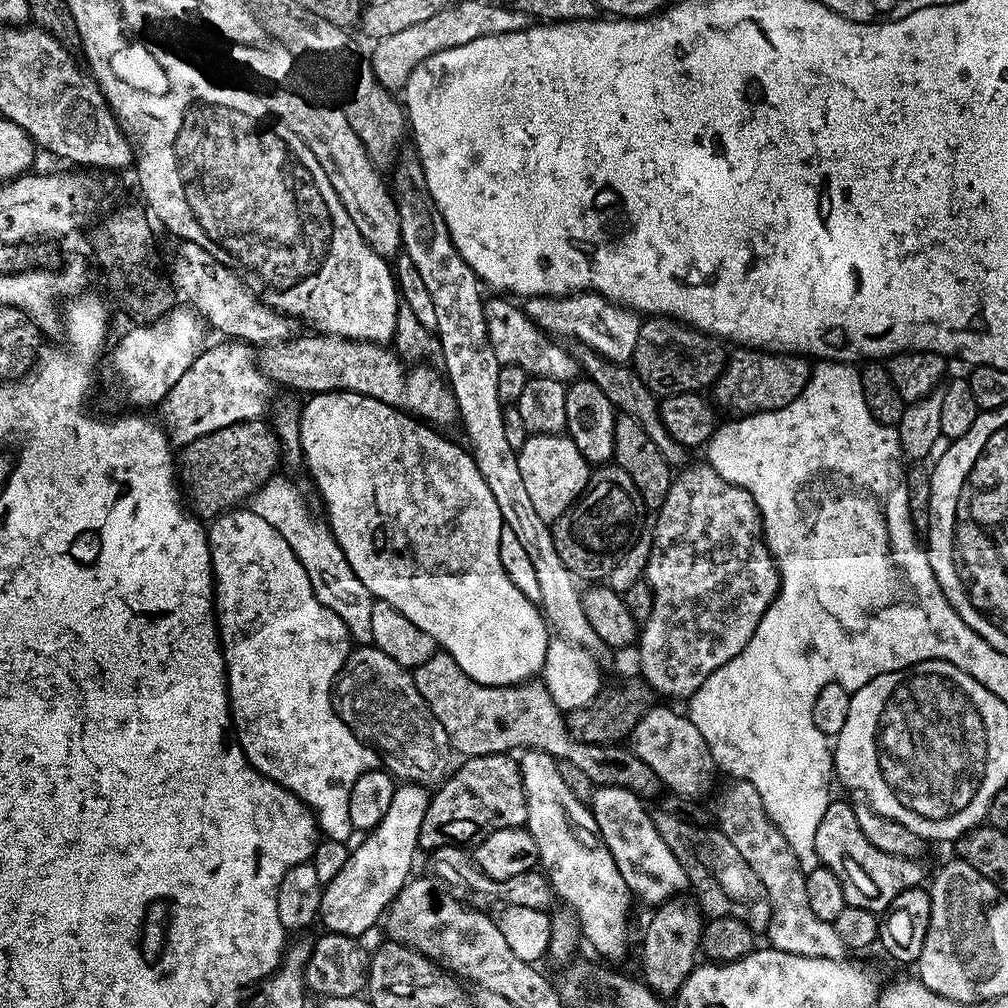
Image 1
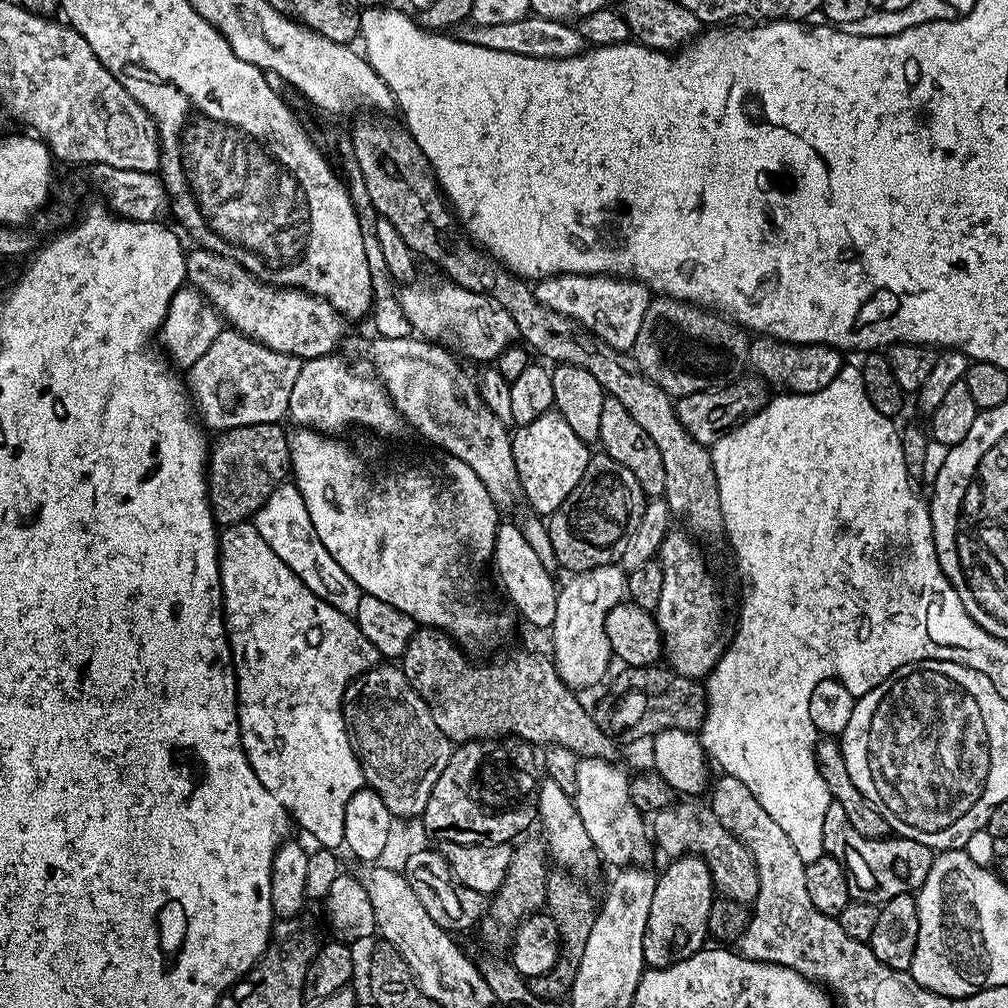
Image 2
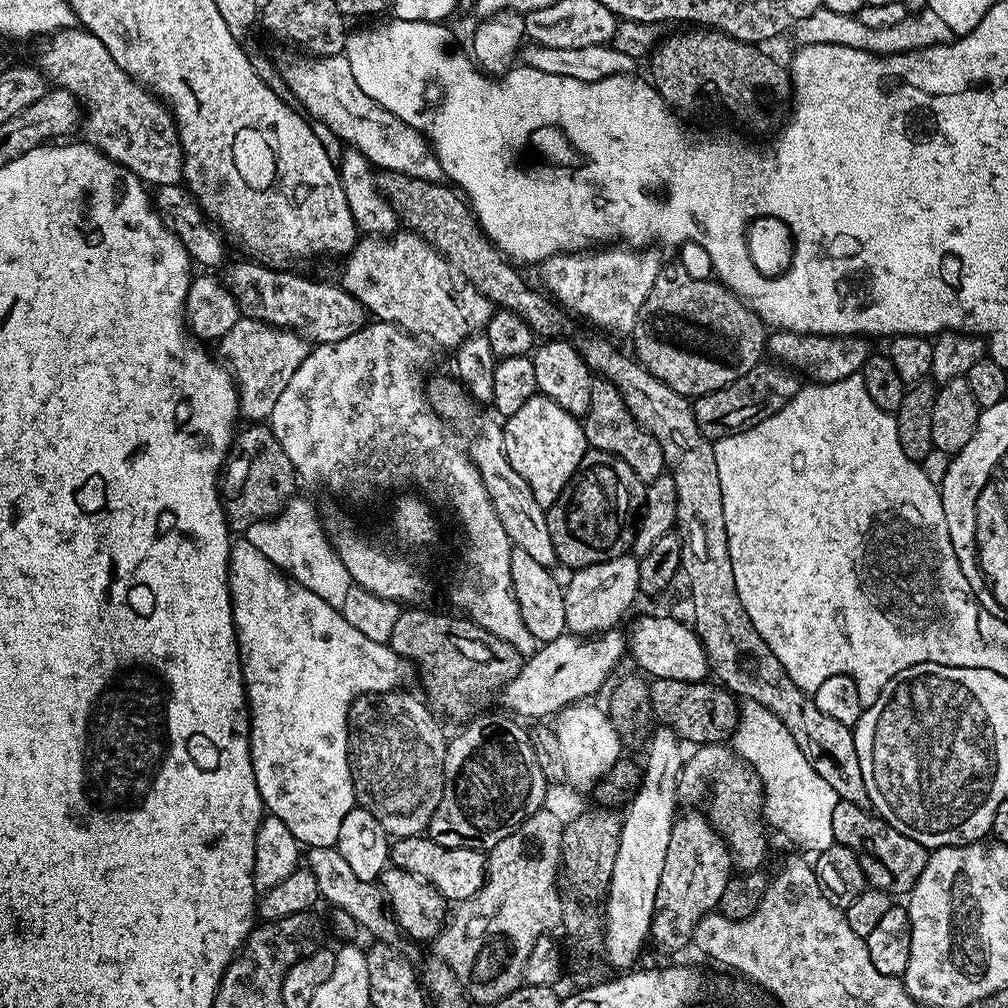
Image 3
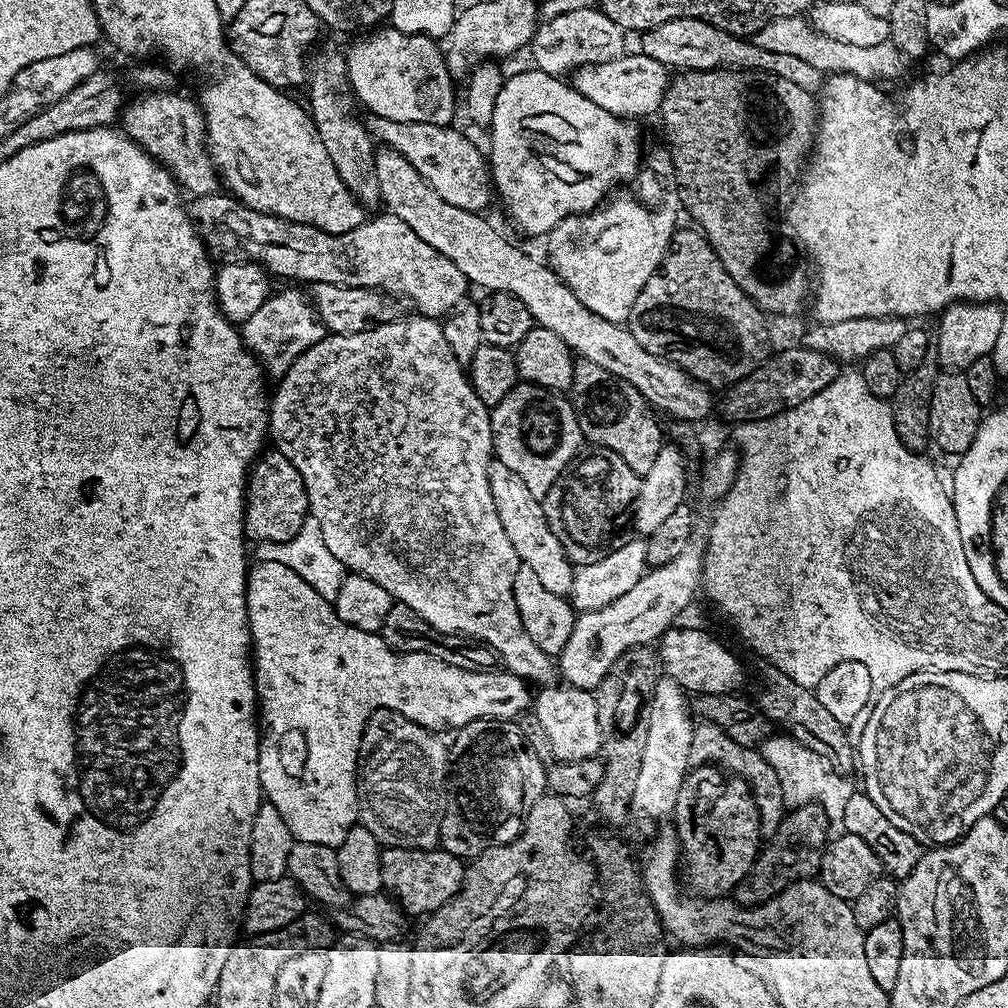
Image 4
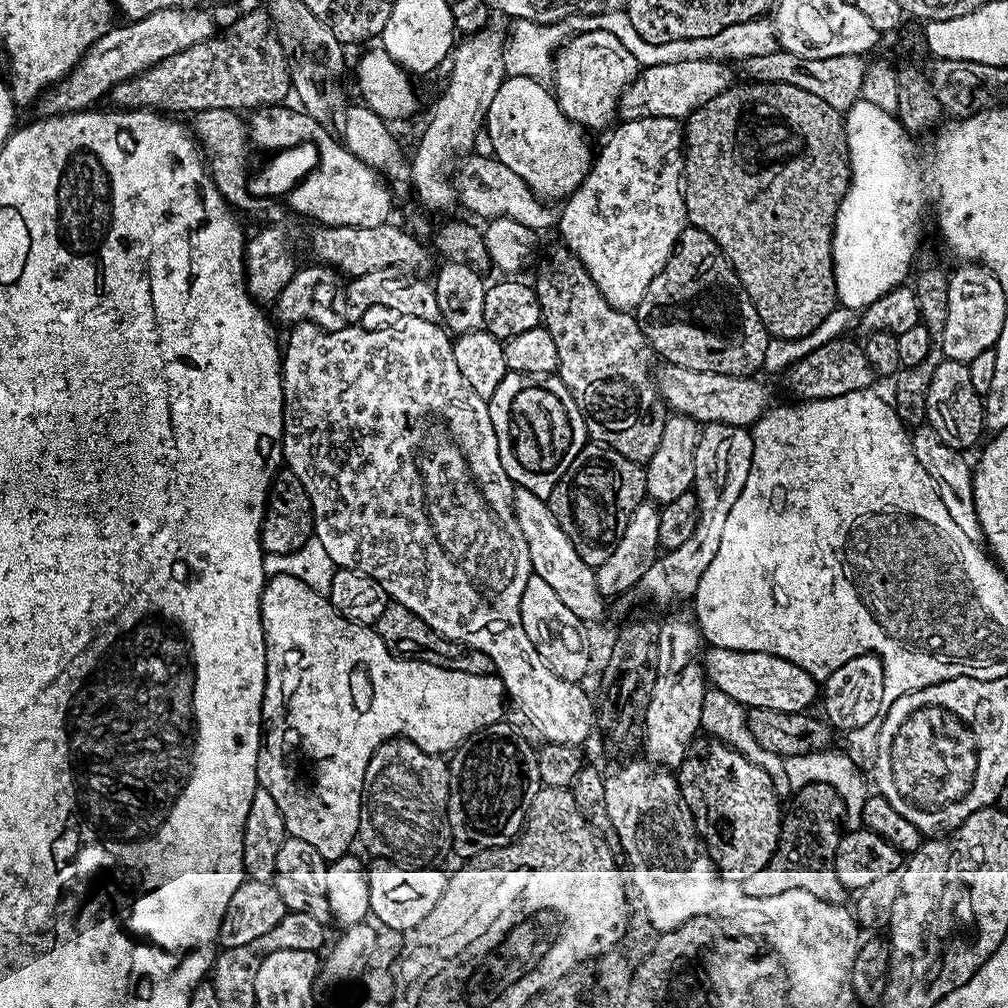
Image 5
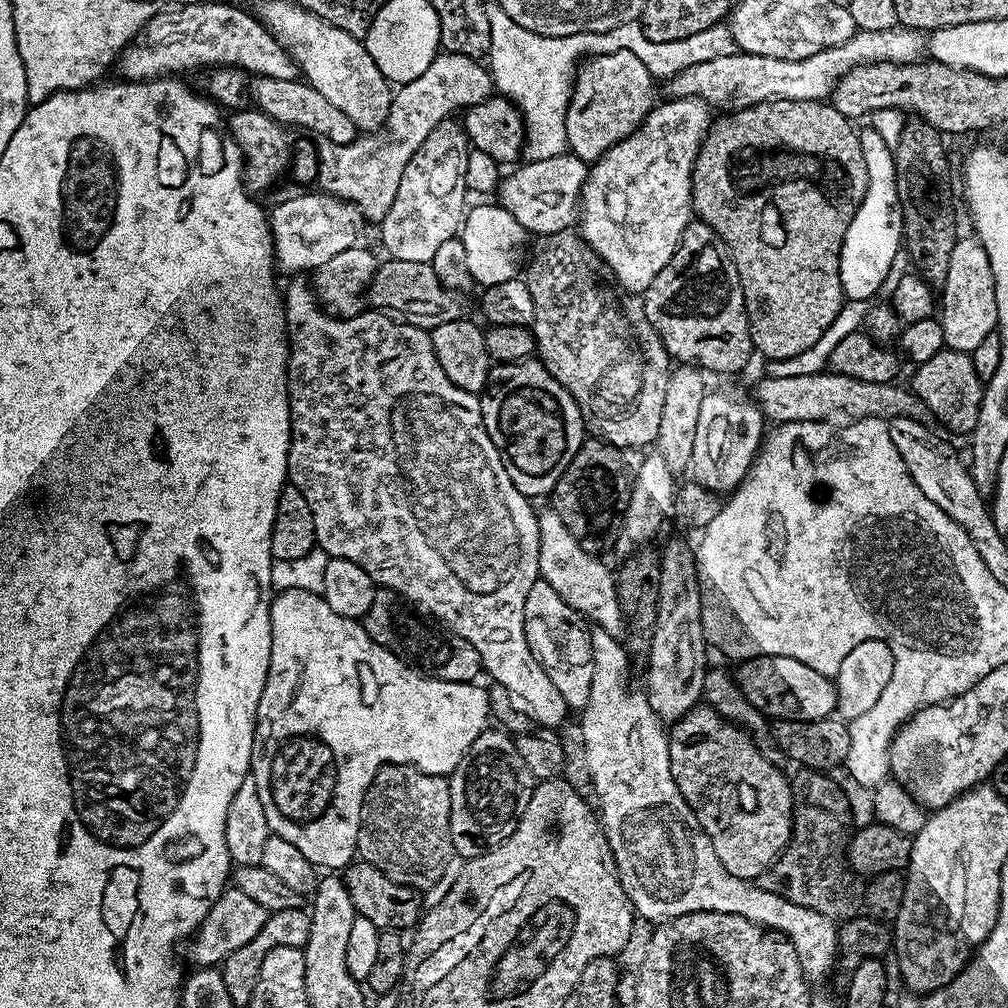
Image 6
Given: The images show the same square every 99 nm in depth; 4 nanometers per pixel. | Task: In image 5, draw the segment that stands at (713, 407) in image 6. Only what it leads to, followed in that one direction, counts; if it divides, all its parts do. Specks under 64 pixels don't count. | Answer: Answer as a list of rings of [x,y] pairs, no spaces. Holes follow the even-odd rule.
[[[710,424],[701,431],[700,441],[694,454],[694,491],[698,502],[698,518],[694,534],[682,542],[682,546],[667,549],[657,555],[654,566],[642,574],[638,585],[648,600],[656,604],[668,604],[672,599],[684,600],[695,597],[698,582],[706,574],[706,566],[714,562],[718,554],[718,545],[722,543],[722,530],[726,527],[726,518],[746,486],[748,471],[752,465],[752,434],[748,428],[739,428],[733,424]]]

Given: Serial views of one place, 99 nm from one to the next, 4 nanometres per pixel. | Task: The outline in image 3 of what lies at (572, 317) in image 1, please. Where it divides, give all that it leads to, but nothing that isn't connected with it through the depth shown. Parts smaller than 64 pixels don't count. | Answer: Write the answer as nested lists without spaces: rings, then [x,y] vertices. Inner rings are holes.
[[[600,246],[595,250],[588,250],[585,256],[576,250],[555,252],[547,256],[538,265],[540,280],[548,287],[547,295],[565,313],[573,312],[608,332],[617,332],[627,337],[634,330],[634,322],[638,322],[638,310],[642,310],[642,302],[646,302],[646,294],[650,294],[650,286],[654,286],[656,276],[662,267],[662,261],[656,250],[633,250],[628,246]]]

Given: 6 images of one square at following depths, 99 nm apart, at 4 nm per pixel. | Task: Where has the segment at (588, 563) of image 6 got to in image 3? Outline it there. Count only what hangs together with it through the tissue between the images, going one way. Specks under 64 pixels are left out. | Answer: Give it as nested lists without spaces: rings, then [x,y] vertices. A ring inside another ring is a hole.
[[[499,423],[486,425],[481,432],[473,434],[472,441],[466,444],[466,451],[474,462],[486,486],[486,494],[490,494],[490,502],[506,534],[512,539],[513,545],[526,550],[530,558],[535,558],[537,562],[542,562],[542,566],[551,569],[557,563],[557,558],[554,554],[554,542],[550,542],[550,526],[546,509],[538,506],[538,502],[534,502],[534,494],[530,494],[530,486],[526,486],[522,474],[518,474],[518,470],[510,466],[510,458],[506,458],[503,427]]]

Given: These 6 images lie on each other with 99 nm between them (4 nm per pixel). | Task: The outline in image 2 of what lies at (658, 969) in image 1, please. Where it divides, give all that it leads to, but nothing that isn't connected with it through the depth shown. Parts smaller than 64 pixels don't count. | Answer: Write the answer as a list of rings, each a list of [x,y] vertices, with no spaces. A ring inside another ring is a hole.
[[[681,854],[667,861],[664,873],[656,876],[654,899],[646,918],[644,963],[648,968],[665,968],[690,958],[705,947],[710,906],[714,899],[708,863],[695,854]]]

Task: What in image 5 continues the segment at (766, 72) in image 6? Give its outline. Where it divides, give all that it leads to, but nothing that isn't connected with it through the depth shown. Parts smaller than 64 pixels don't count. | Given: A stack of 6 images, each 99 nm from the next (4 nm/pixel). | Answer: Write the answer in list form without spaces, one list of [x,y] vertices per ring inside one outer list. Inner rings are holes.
[[[687,60],[666,62],[658,66],[644,66],[636,73],[631,84],[620,96],[618,116],[621,121],[638,118],[686,118],[698,108],[704,107],[718,94],[732,87],[734,77],[727,63],[718,60]]]

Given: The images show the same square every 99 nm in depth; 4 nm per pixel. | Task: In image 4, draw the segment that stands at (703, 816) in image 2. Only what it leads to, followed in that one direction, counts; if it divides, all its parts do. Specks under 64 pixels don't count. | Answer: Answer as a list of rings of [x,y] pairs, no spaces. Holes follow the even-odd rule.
[[[700,722],[692,730],[688,763],[692,766],[719,766],[731,775],[739,776],[741,780],[746,781],[752,796],[756,799],[756,808],[760,812],[761,833],[771,838],[779,830],[786,815],[782,782],[775,773],[774,767],[770,766],[760,750],[747,748],[734,742],[734,738],[726,734],[726,730],[722,730],[714,723]]]

